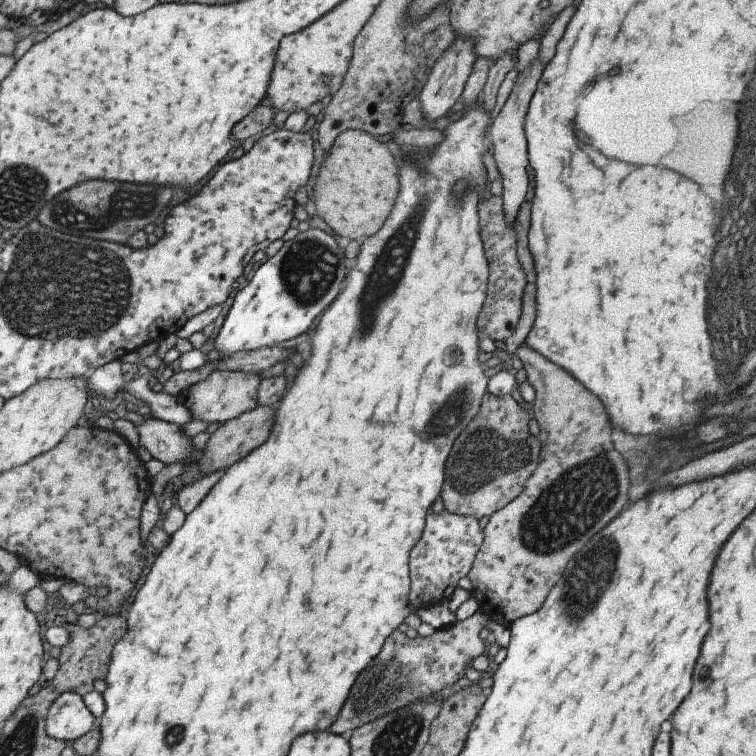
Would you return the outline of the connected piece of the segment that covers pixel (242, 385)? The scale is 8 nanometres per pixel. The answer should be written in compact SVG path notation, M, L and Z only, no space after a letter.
M213 370L205 380L188 386L179 392L176 398L190 411L194 420L224 424L242 413L254 410L259 405L257 392L261 380L257 373Z

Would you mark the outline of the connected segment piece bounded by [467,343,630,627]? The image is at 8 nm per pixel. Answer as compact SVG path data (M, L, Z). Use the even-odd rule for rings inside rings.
M522 343L515 350L514 355L518 358L520 366L526 370L527 381L532 385L535 390L535 399L533 401L532 415L534 420L540 425L541 434L538 436L541 442L541 454L539 456L538 468L532 473L532 476L526 481L525 489L512 501L509 502L504 508L501 508L498 512L495 512L483 530L484 540L480 545L480 550L476 553L473 565L471 566L470 572L467 574L470 582L473 584L473 589L470 592L472 596L477 600L479 604L479 610L483 611L490 620L496 621L498 624L503 624L508 627L512 621L517 618L523 617L524 615L530 615L534 612L538 612L543 602L546 600L548 593L552 590L552 587L558 578L562 576L568 560L596 534L600 532L604 526L606 526L606 518L616 518L624 508L626 508L626 492L628 492L628 478L626 478L626 462L622 460L622 456L612 448L612 442L610 442L610 422L608 422L608 416L604 412L604 406L602 402L590 394L580 382L576 382L572 376L568 376L562 368L554 366L550 360L546 360L542 354L531 349L530 346Z

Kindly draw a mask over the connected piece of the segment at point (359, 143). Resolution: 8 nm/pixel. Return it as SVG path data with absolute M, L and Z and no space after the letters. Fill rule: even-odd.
M363 128L346 129L332 142L329 153L321 161L314 195L318 216L340 236L358 240L362 236L376 234L388 218L394 198L398 194L396 158L379 142L372 131ZM358 204L358 212L356 212ZM364 210L364 212L360 212ZM344 230L356 230L360 234L342 234Z

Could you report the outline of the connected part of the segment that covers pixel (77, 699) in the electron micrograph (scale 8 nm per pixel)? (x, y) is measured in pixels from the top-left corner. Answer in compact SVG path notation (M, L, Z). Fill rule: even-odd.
M74 691L58 695L45 716L46 732L55 739L76 740L95 727L95 716L87 709L83 696Z

